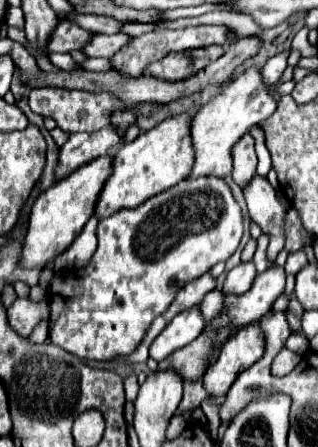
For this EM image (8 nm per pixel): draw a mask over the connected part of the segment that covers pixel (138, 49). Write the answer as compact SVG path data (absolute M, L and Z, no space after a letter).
M186 26L186 28L178 28L178 30L164 30L164 28L160 28L160 30L154 30L154 32L148 32L144 36L134 38L128 46L124 46L112 58L112 64L120 72L126 72L130 76L140 76L150 62L162 60L168 52L182 52L182 50L202 48L202 46L210 46L210 44L226 46L226 44L230 44L230 38L232 38L232 32L230 32L228 26Z

